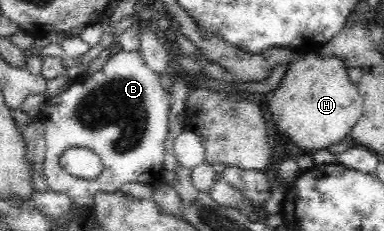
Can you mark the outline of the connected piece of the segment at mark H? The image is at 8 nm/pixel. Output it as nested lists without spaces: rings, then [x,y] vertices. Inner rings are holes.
[[[308,53],[303,60],[288,65],[280,85],[266,95],[264,107],[269,118],[273,118],[277,132],[297,148],[309,152],[343,142],[363,117],[364,100],[349,79],[343,61]]]

